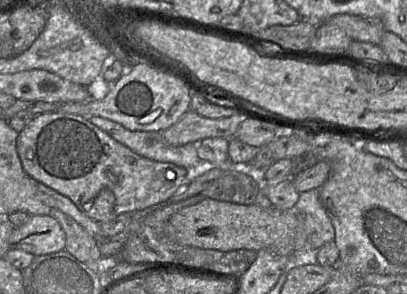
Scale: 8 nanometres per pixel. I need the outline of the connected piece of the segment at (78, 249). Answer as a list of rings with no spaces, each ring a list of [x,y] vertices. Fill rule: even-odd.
[[[52,208],[50,215],[62,226],[66,235],[65,249],[83,263],[99,260],[102,255],[95,238],[72,217]]]

